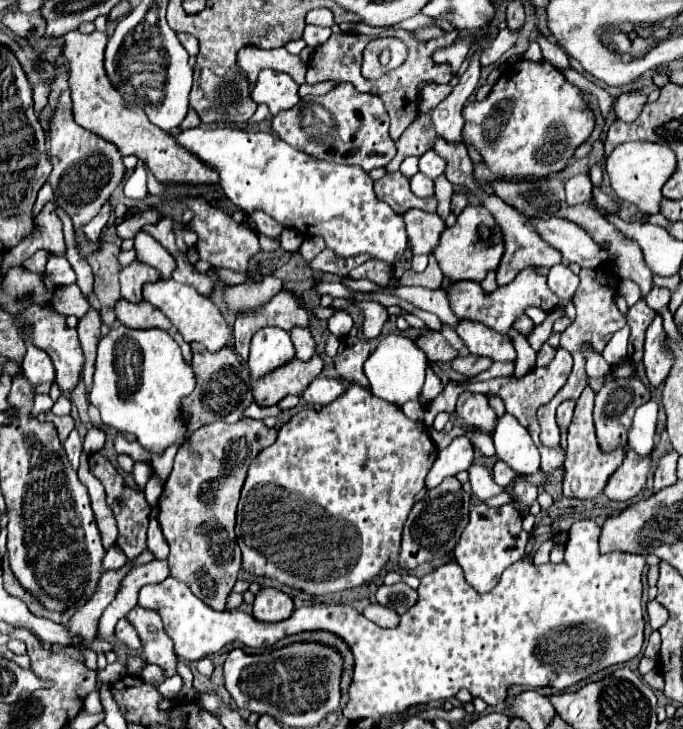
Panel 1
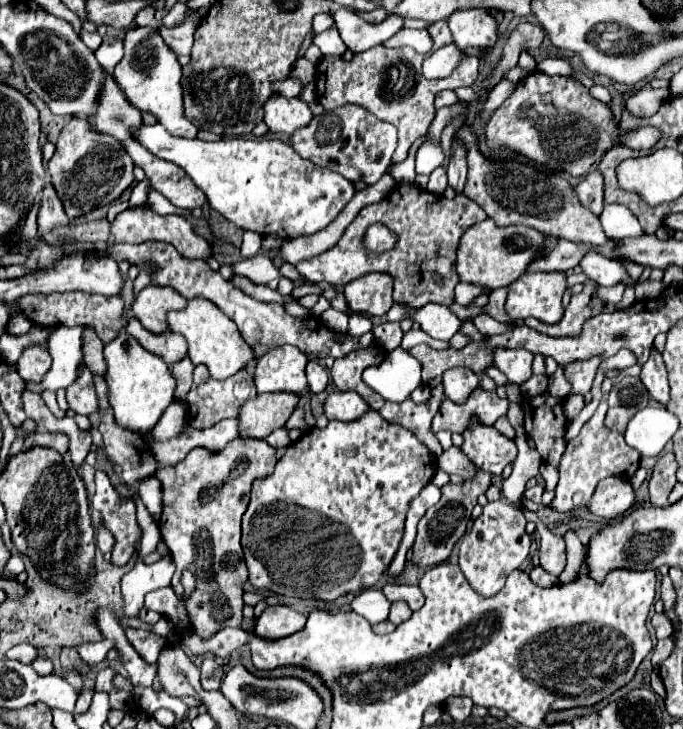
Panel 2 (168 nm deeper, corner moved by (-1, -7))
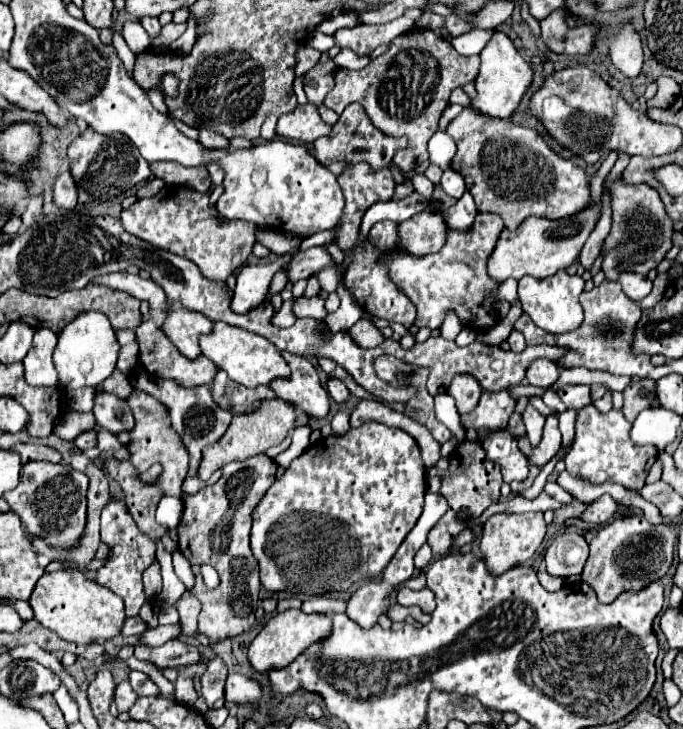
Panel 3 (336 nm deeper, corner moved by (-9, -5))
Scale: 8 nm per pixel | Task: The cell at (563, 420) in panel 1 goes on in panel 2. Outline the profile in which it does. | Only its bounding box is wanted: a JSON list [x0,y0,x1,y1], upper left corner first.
[563,394,585,420]

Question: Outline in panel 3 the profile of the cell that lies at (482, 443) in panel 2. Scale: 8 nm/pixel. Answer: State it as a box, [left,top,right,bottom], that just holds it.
[481,430,529,482]

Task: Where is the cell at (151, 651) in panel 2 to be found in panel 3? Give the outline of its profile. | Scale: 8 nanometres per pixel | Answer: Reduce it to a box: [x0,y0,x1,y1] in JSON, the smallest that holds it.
[135,638,201,668]

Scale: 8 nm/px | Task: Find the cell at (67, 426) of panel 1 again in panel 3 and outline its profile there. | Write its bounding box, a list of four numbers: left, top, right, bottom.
[11,444,61,462]

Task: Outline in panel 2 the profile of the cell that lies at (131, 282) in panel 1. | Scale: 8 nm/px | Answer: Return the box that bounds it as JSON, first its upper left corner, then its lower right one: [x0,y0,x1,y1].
[133,284,187,332]

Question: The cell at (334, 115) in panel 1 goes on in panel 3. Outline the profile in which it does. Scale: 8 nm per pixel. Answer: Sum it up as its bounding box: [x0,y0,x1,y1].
[313,104,407,170]

